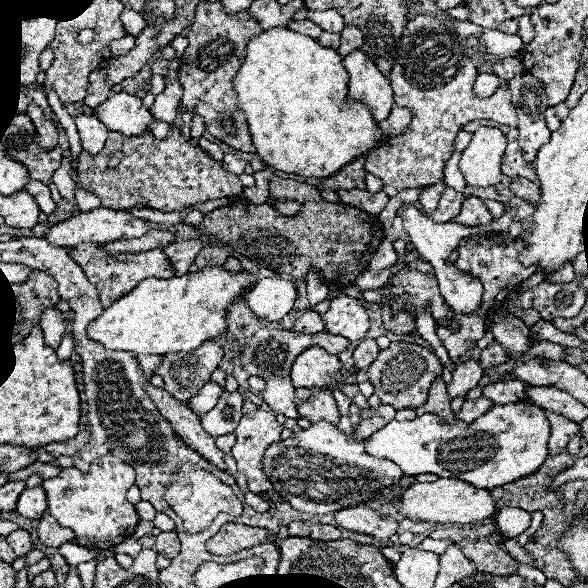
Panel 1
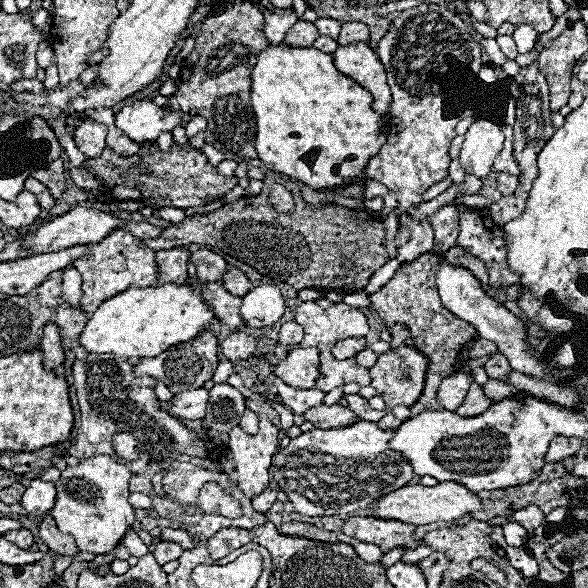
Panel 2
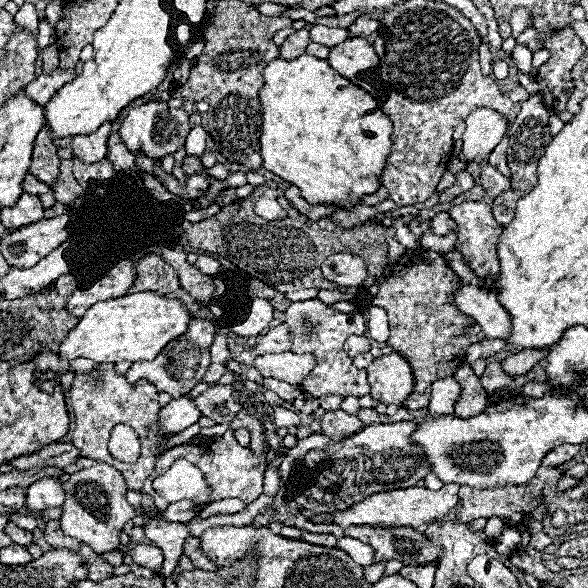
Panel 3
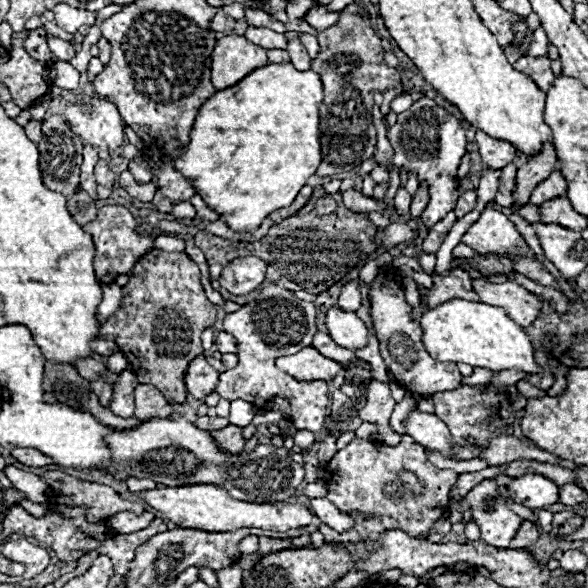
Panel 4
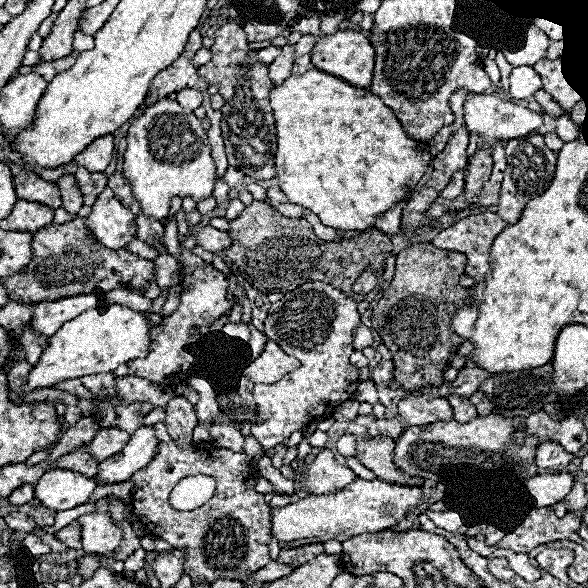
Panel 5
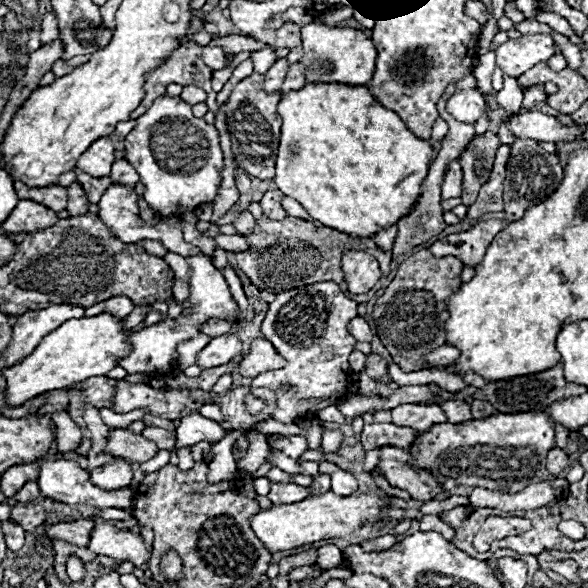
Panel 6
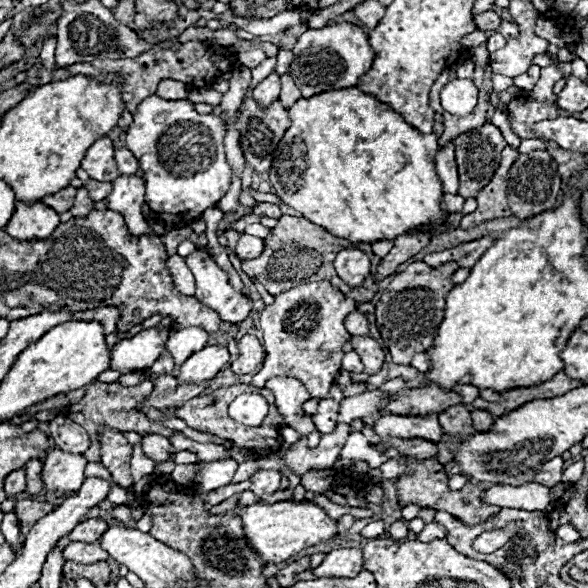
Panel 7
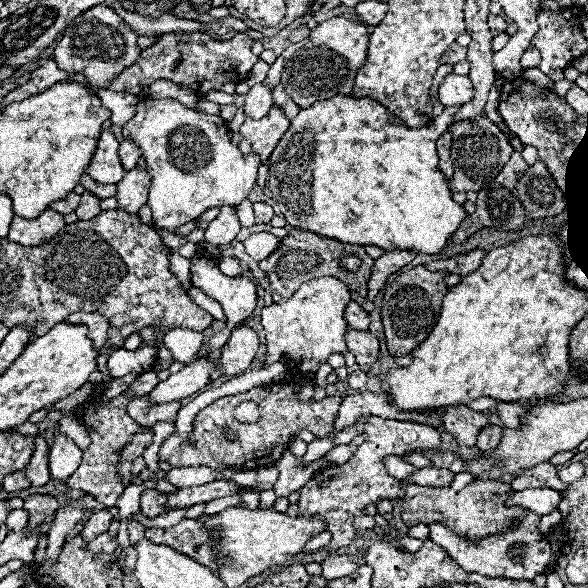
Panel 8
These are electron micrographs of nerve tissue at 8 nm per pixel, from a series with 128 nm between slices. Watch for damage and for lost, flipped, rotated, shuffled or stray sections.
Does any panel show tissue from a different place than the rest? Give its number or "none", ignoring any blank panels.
none

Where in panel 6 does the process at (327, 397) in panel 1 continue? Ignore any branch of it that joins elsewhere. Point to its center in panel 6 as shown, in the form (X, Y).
(423, 485)

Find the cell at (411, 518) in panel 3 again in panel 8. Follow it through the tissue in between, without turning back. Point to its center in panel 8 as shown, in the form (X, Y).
(256, 539)

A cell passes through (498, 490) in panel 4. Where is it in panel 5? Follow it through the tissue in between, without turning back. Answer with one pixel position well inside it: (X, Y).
(99, 536)

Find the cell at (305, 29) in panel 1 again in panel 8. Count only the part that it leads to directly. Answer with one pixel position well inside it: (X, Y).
(260, 99)

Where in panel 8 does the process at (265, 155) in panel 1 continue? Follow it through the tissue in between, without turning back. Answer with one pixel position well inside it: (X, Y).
(348, 170)

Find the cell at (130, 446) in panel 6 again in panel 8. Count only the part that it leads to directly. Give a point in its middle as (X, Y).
(218, 441)

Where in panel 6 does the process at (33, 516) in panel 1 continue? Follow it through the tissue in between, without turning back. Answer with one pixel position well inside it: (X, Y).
(65, 482)

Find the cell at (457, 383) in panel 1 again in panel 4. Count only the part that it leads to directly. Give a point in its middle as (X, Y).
(149, 404)

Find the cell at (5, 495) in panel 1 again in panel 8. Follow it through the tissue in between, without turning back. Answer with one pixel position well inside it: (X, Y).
(38, 473)

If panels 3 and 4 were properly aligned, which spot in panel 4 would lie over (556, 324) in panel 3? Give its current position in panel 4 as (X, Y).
(31, 324)

